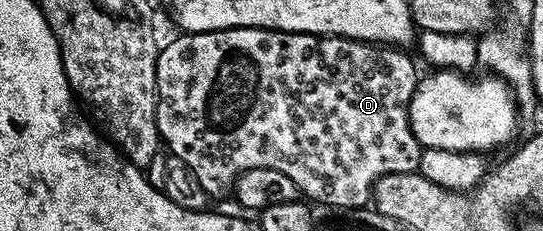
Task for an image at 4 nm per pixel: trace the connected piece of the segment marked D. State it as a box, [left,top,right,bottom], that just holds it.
[157,27,423,207]

